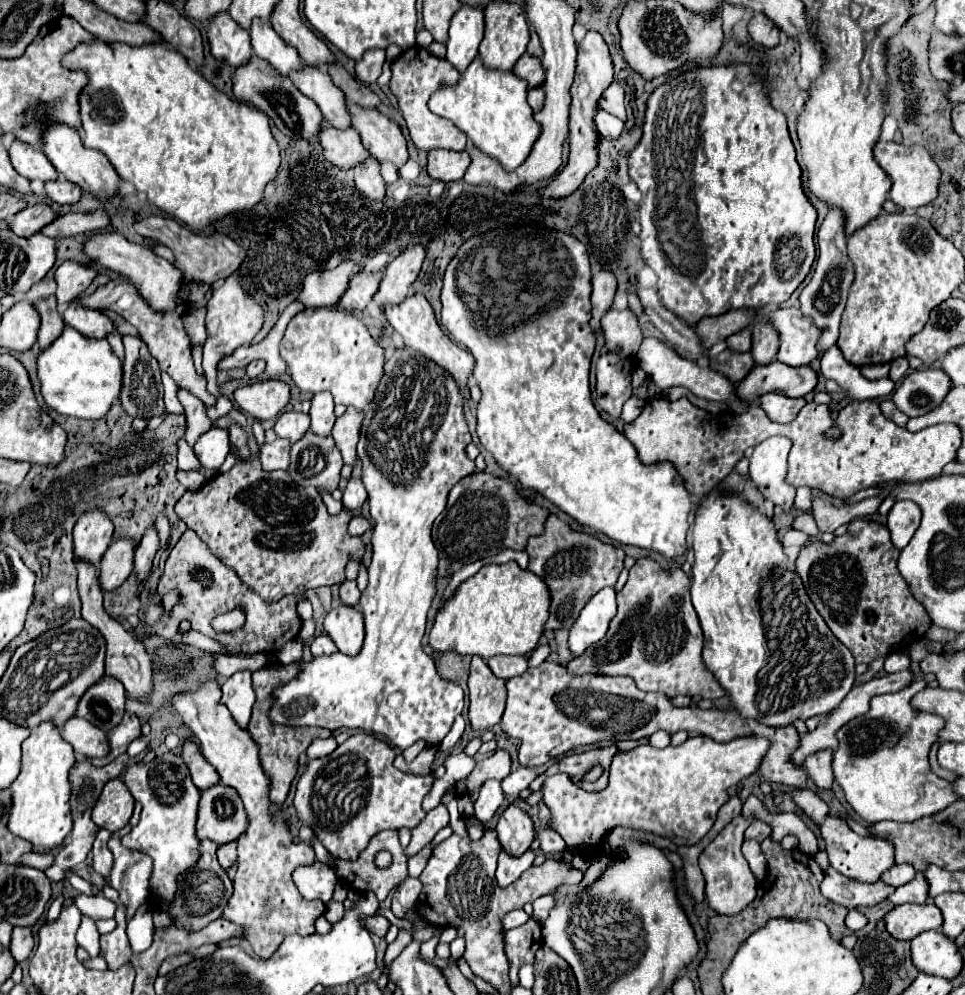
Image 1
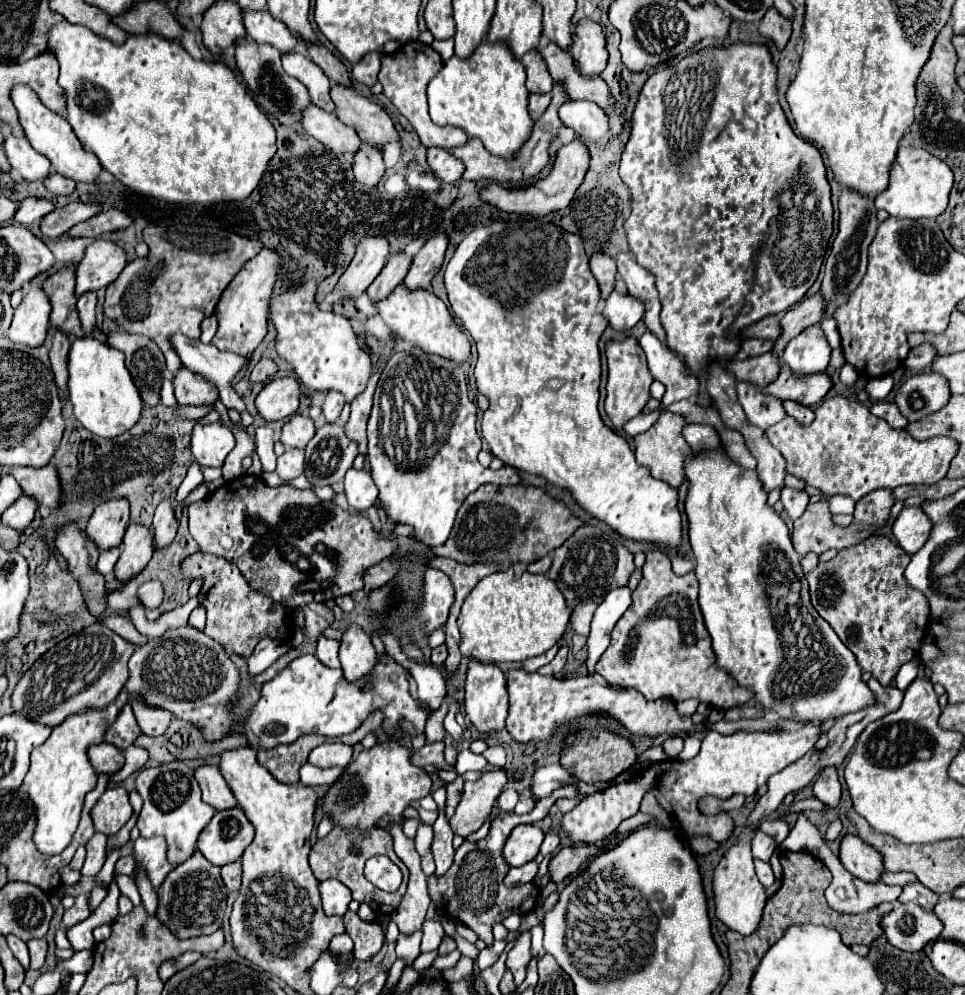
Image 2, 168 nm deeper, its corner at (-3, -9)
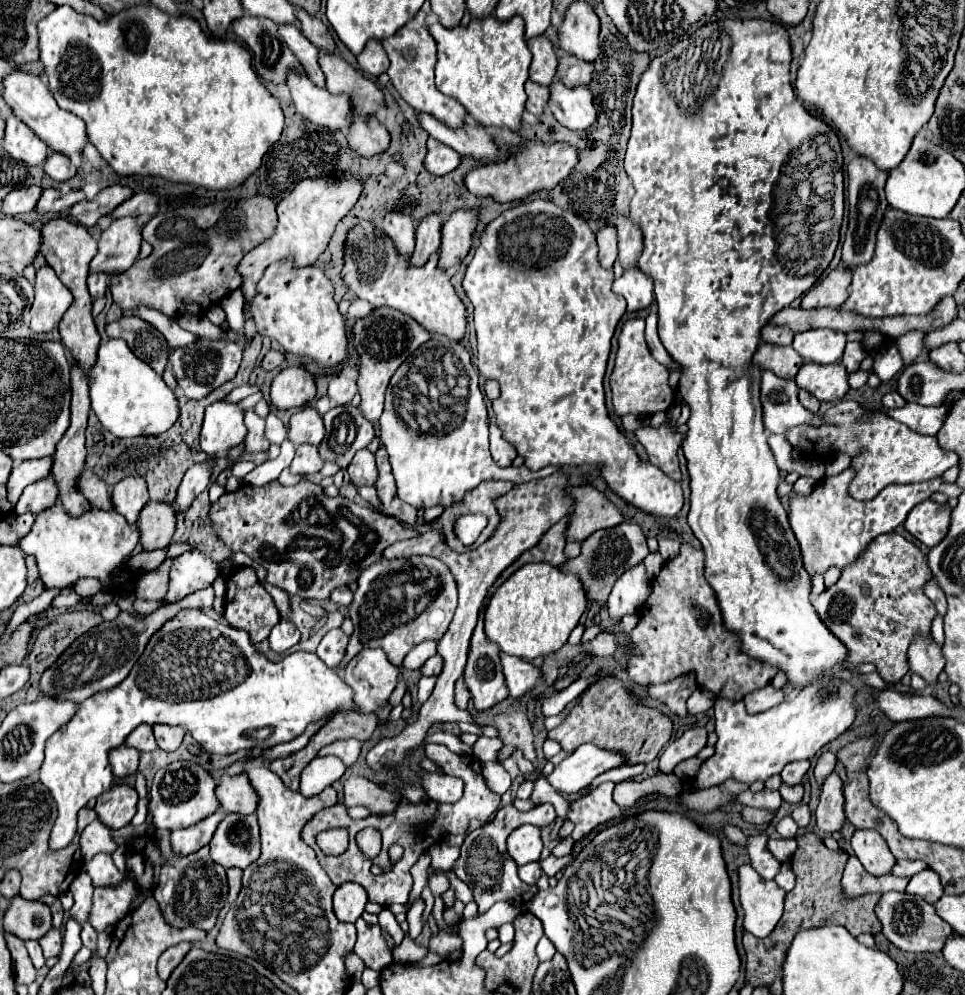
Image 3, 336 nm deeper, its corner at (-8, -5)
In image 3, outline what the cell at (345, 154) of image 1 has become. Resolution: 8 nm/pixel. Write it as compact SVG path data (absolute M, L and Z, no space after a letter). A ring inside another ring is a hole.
M289 74L287 86L291 90L297 112L315 126L349 132L353 124L353 106L345 94L335 96L329 90L317 88L307 76Z

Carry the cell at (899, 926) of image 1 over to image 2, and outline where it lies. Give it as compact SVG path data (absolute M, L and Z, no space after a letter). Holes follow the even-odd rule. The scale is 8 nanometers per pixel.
M896 902L894 910L882 916L880 926L888 942L904 952L922 950L928 942L938 940L942 932L942 922L934 916L934 912L926 912L912 902Z

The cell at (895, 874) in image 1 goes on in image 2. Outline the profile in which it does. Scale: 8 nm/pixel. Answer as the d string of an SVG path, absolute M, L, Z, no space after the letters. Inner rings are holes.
M884 872L882 874L882 882L886 882L886 884L906 886L906 884L910 884L914 880L916 880L916 876L912 872Z

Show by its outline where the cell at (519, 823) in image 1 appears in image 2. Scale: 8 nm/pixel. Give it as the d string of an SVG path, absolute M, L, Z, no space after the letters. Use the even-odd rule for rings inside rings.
M520 824L508 836L502 856L510 866L522 866L536 858L542 840L544 840L544 832L538 826Z

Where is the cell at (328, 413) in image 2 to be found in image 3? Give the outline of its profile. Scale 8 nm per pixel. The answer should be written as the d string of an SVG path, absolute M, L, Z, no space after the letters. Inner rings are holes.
M333 376L329 382L329 398L337 406L345 406L357 394L357 384L347 376Z

